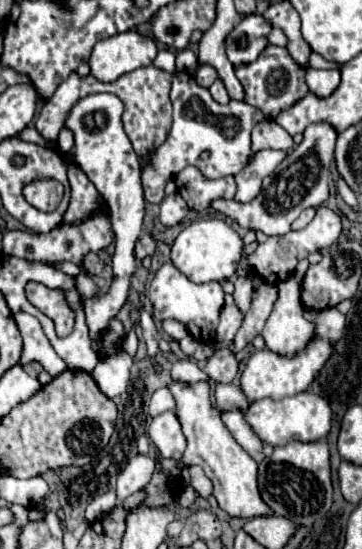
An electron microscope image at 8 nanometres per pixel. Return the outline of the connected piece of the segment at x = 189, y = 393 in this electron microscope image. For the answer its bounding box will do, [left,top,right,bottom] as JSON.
[169,381,273,519]

